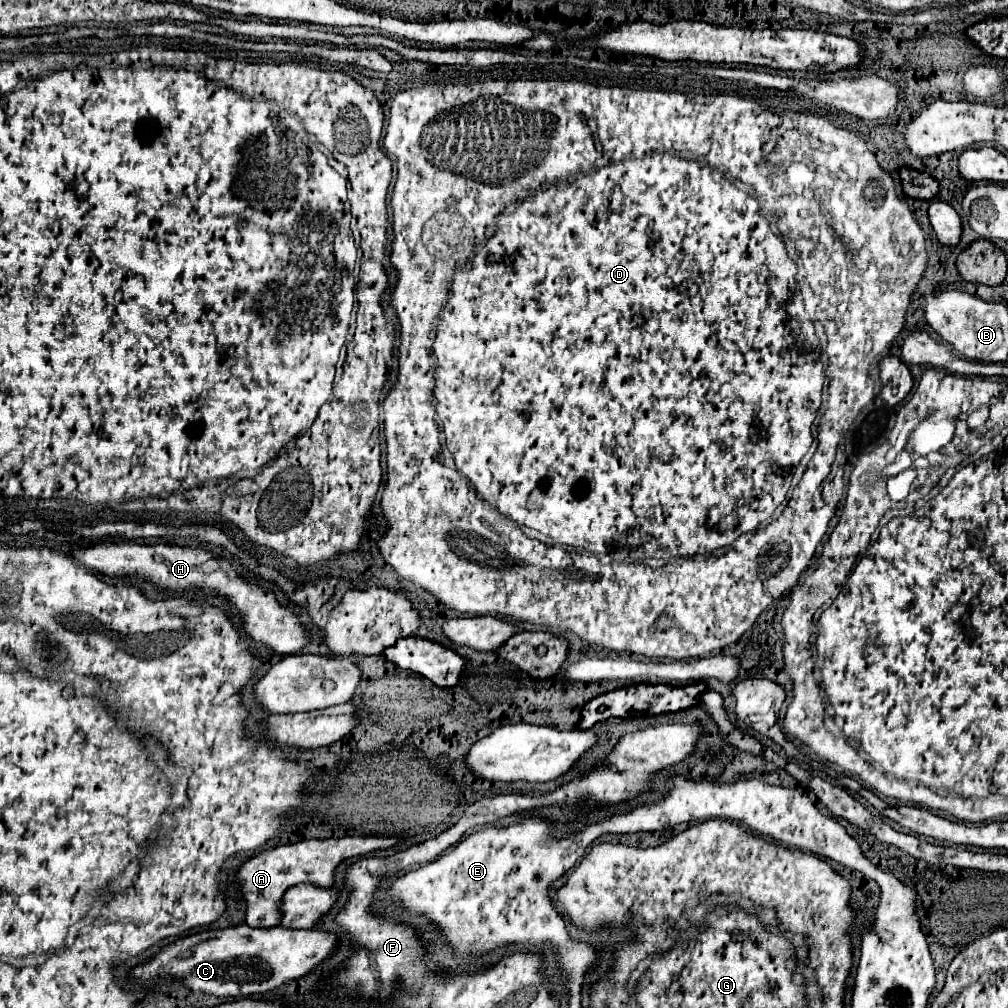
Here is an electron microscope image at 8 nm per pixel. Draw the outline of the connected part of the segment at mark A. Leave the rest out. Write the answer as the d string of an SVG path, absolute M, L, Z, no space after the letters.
M327 838L327 840L301 840L295 844L281 844L271 850L263 850L251 858L247 858L237 870L237 882L241 886L243 898L247 902L247 924L249 926L277 926L279 916L279 900L283 892L301 882L315 884L321 888L329 888L333 884L335 866L339 866L345 858L365 856L379 848L389 848L397 840L395 838Z

